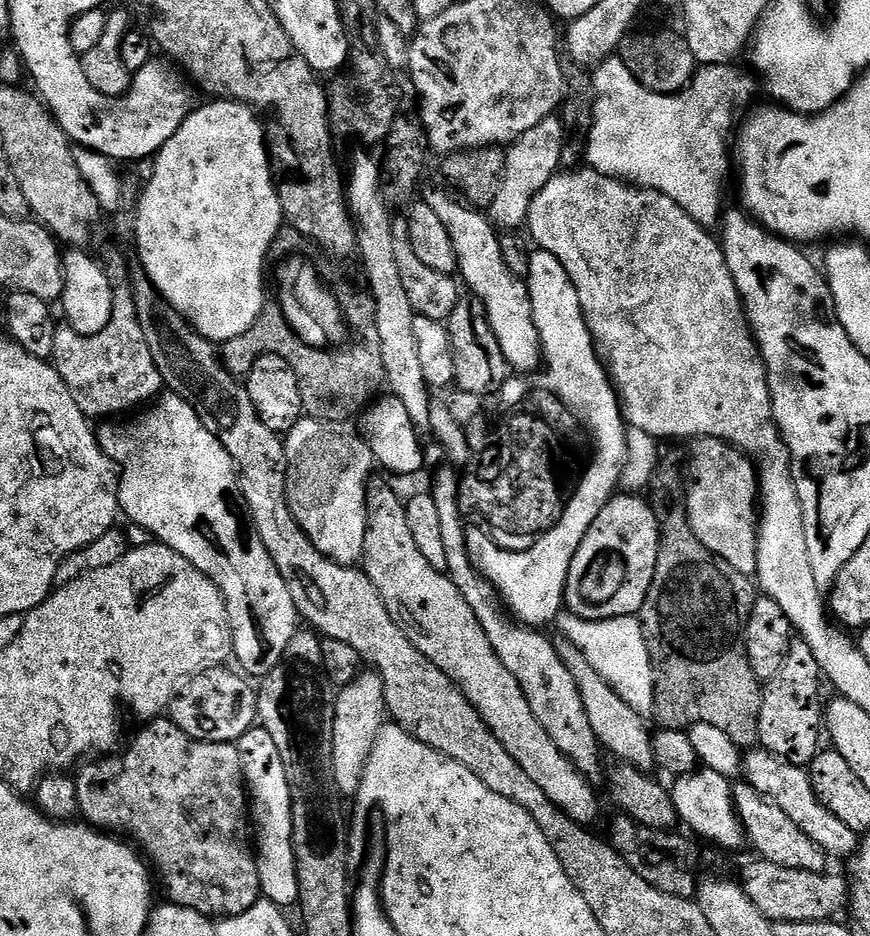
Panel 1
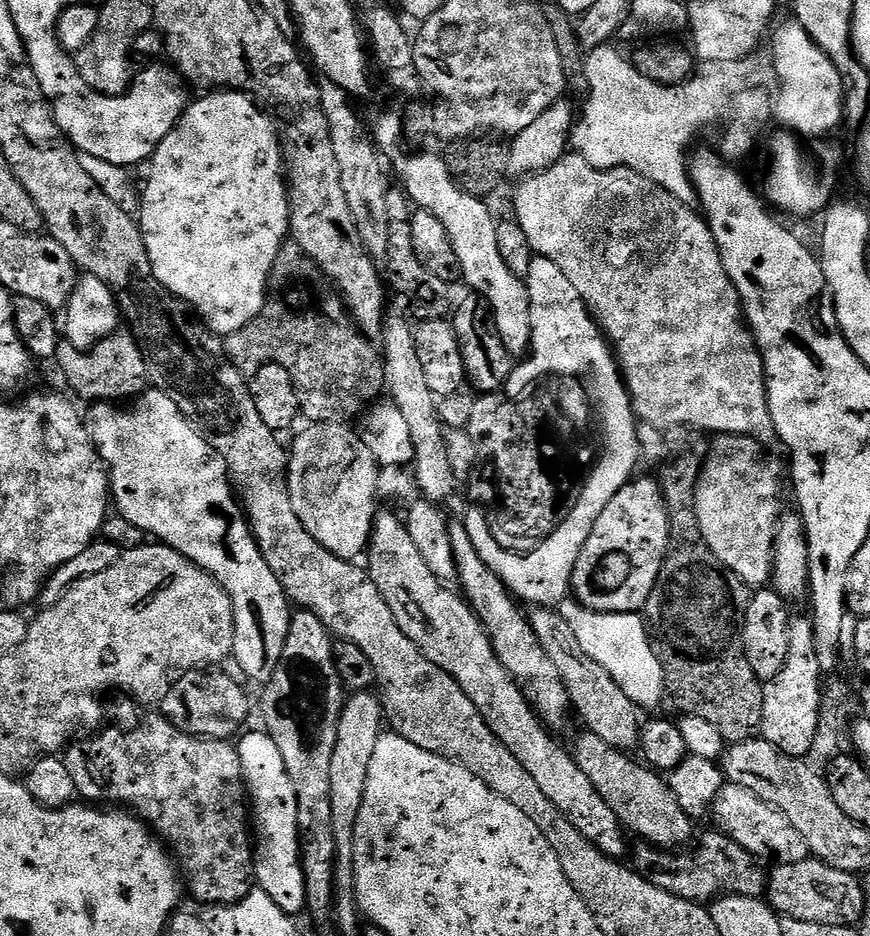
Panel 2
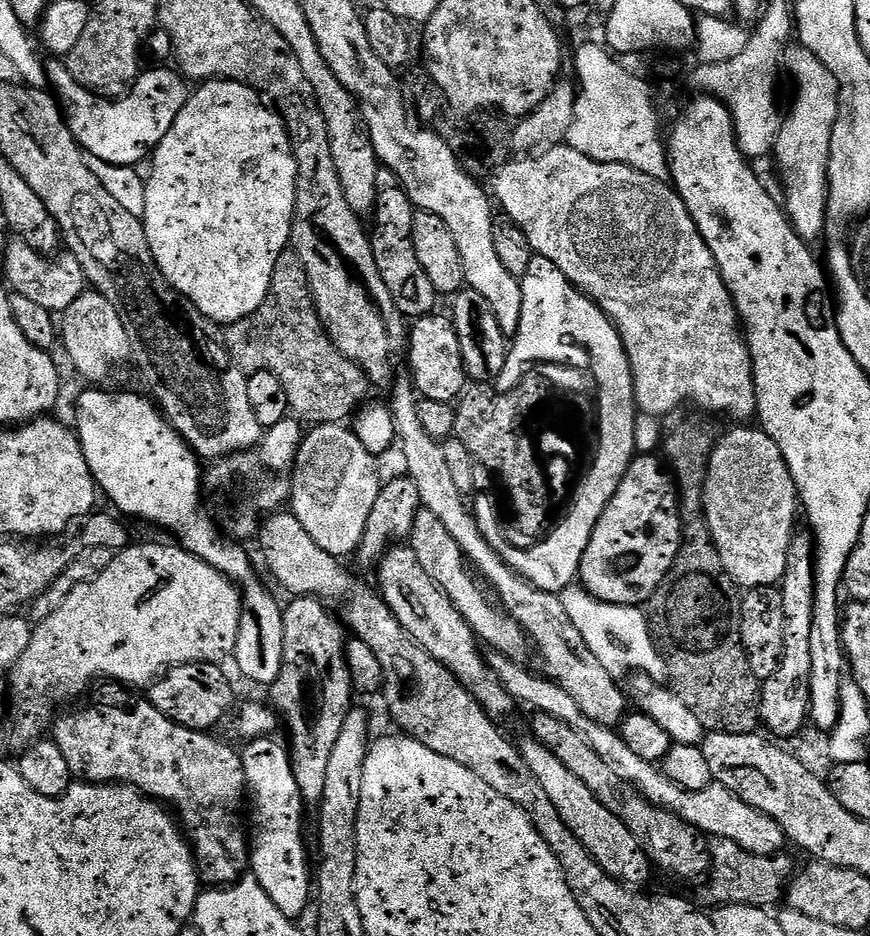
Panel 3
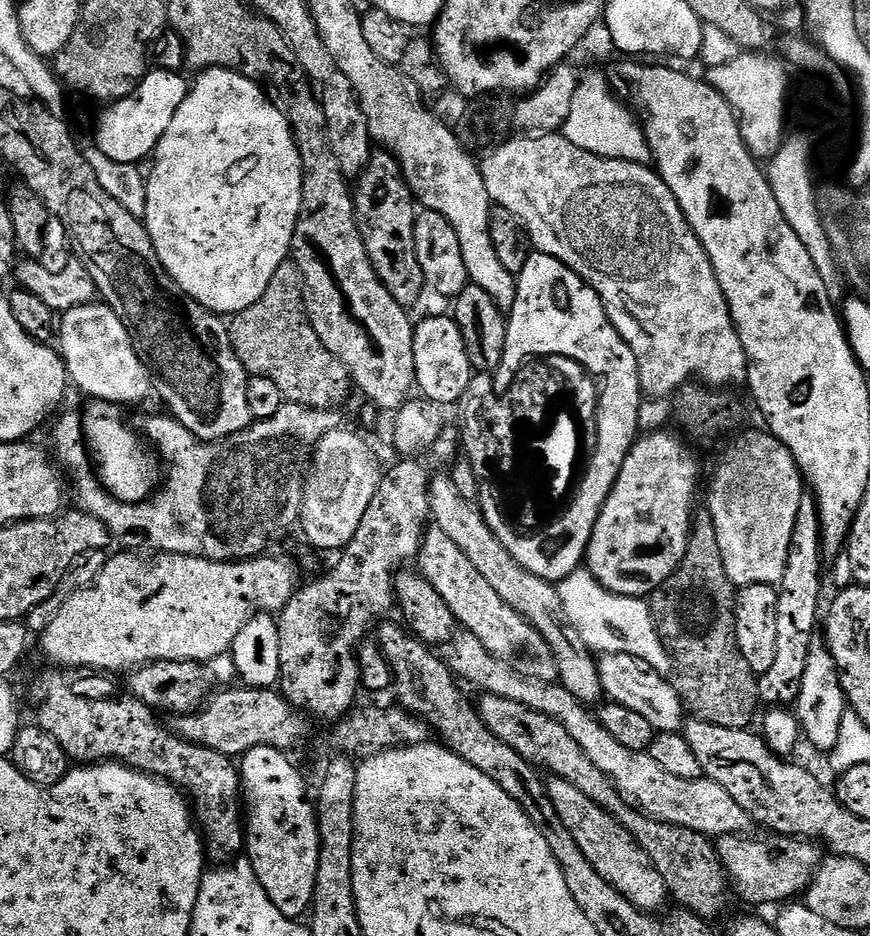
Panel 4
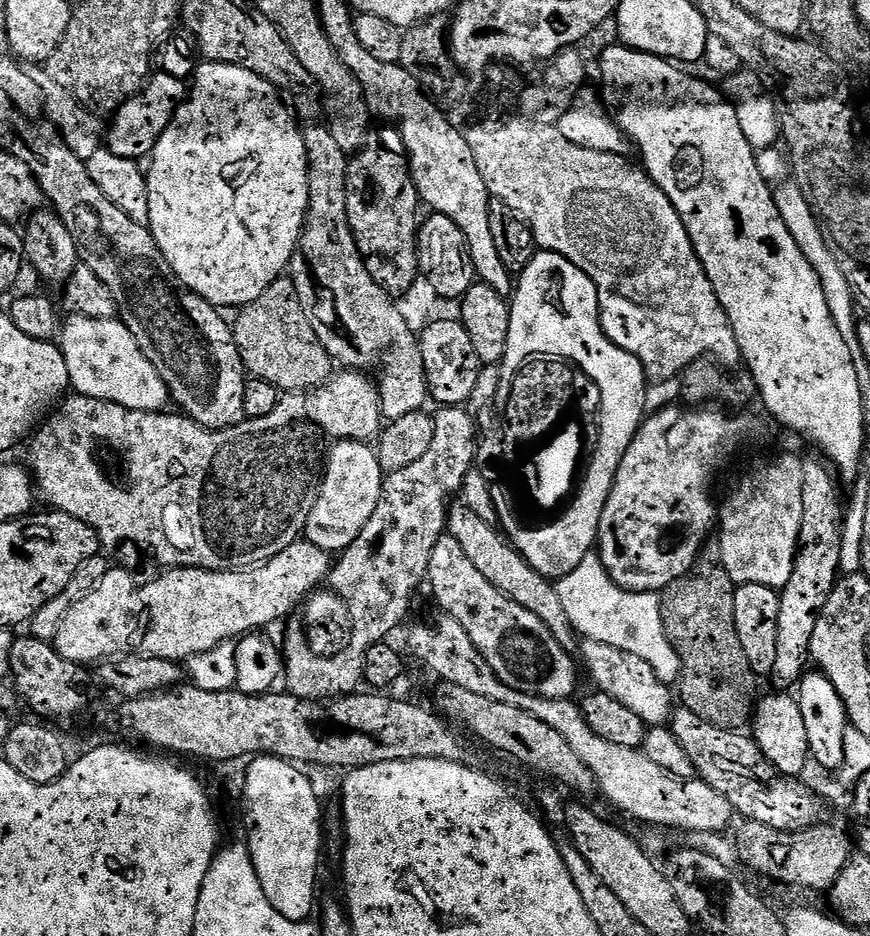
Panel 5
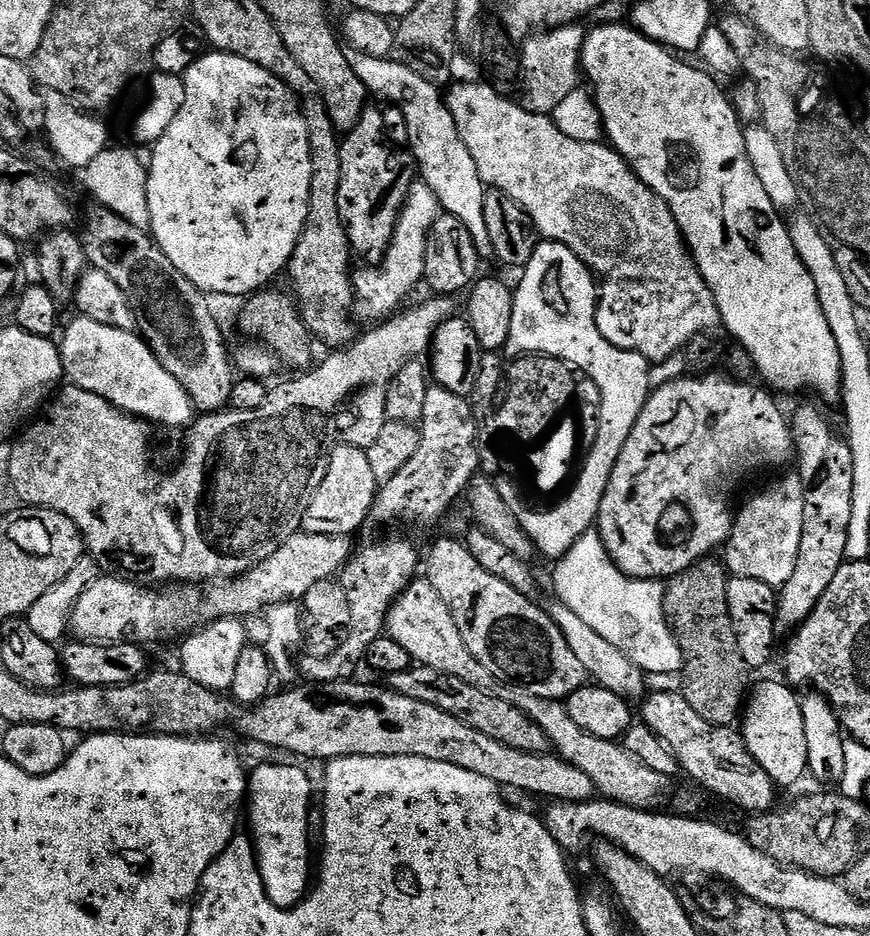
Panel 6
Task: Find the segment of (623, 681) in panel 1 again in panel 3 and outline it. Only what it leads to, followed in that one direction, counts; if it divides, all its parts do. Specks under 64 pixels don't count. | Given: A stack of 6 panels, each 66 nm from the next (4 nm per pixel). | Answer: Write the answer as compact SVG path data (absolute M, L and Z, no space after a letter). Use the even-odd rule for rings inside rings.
M579 583L564 588L558 595L562 606L566 606L566 614L570 614L570 622L578 626L578 634L582 634L590 654L594 654L613 677L620 678L627 668L637 668L648 676L661 675L660 650L648 629L647 615L639 607L604 602L591 596Z

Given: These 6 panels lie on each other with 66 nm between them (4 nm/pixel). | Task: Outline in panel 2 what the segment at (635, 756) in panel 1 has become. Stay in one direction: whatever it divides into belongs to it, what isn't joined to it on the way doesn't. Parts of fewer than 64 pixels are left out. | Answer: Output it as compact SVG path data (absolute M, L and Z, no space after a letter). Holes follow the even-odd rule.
M536 606L527 613L527 617L550 662L554 662L558 674L562 674L562 682L568 697L572 699L575 715L577 712L584 719L583 727L598 734L598 738L610 746L621 750L635 749L640 743L642 725L642 710L639 706L626 698L618 682L614 682L614 678L610 678L610 674L606 674L606 670L602 670L602 666L598 666L598 662L594 662L586 650L582 650L578 638L574 638L574 630L570 630L570 622L566 622L558 610Z

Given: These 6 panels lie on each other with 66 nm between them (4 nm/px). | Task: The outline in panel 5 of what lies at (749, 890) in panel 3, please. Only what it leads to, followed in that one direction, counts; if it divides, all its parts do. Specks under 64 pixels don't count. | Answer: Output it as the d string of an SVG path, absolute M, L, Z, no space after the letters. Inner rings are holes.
M744 820L741 825L734 835L739 863L753 868L768 880L777 880L792 888L813 888L816 892L829 889L845 866L842 860L850 859L842 856L851 857L854 852L853 841L851 844L834 825L827 822L811 824L798 832L783 832L753 820Z

